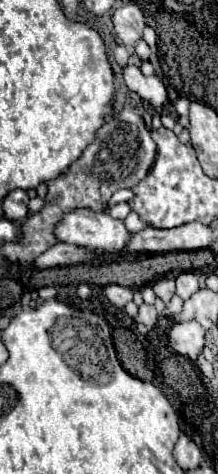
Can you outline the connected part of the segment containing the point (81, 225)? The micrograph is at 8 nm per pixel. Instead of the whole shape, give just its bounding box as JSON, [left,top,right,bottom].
[56,209,132,253]

